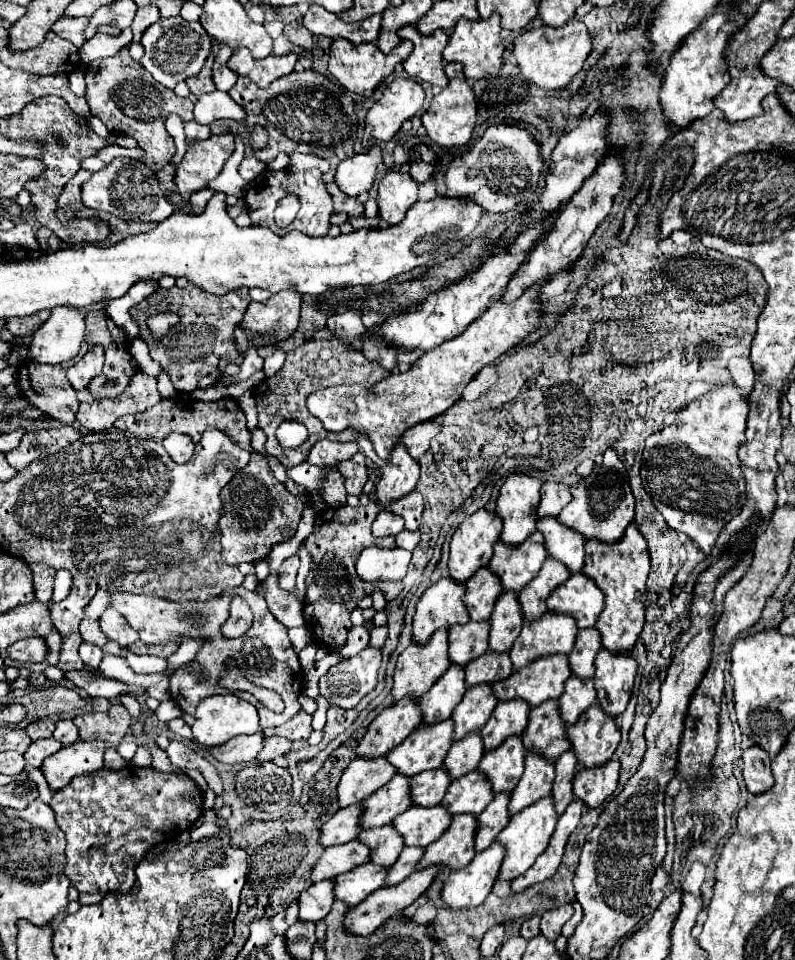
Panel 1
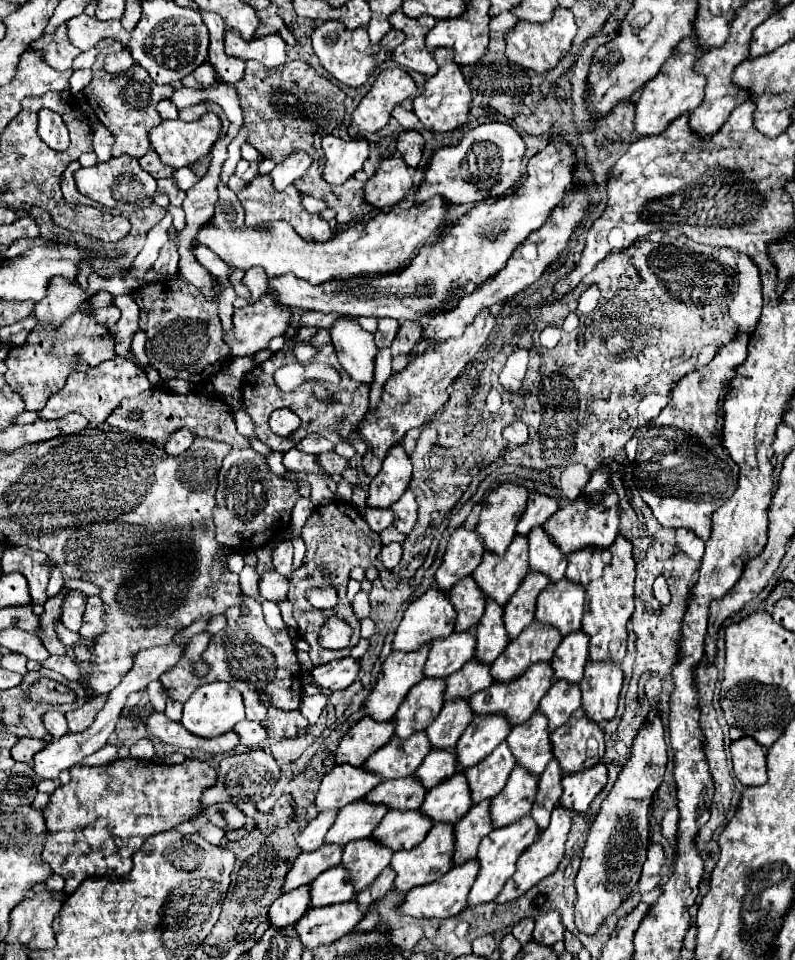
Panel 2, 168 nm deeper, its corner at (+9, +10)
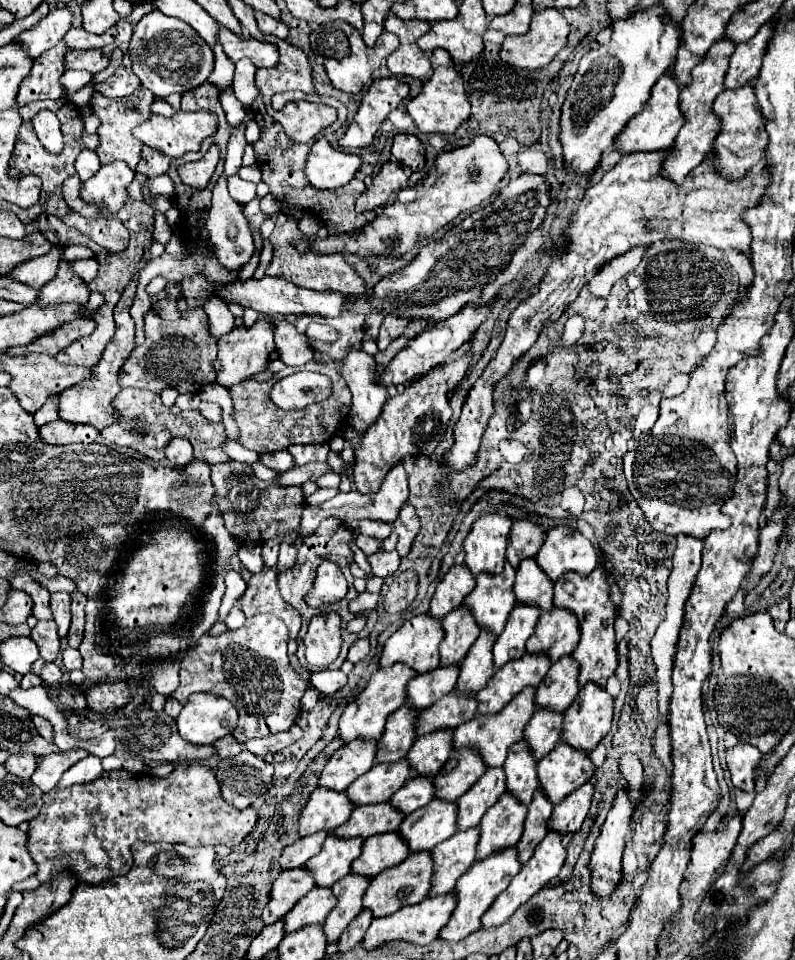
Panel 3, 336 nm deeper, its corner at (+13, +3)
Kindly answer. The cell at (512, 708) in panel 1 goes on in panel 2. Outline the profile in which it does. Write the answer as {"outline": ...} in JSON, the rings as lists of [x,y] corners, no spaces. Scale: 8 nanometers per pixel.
{"outline":[[[472,719],[454,749],[458,759],[456,773],[464,773],[464,769],[480,763],[508,733],[508,723],[504,723],[504,719]]]}

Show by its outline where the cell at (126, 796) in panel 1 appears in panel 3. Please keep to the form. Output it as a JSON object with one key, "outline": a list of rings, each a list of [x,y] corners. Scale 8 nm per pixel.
{"outline":[[[190,764],[190,766],[176,766],[176,770],[168,778],[156,778],[146,772],[126,772],[126,770],[112,770],[104,772],[98,780],[86,784],[72,784],[62,790],[50,790],[44,794],[44,804],[40,814],[30,820],[28,830],[28,852],[32,860],[38,864],[36,878],[40,882],[52,882],[56,874],[74,866],[74,874],[80,882],[86,884],[100,884],[108,878],[124,876],[132,868],[132,844],[134,842],[174,842],[186,846],[200,846],[200,844],[224,844],[224,846],[238,846],[254,828],[258,814],[252,808],[236,810],[228,806],[220,796],[218,780],[208,766]]]}

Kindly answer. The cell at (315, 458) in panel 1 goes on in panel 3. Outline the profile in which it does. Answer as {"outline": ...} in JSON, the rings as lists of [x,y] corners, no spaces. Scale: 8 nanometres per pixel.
{"outline":[[[292,444],[292,446],[288,446],[288,452],[296,458],[296,466],[302,466],[312,460],[326,462],[330,448],[328,448],[328,444]]]}

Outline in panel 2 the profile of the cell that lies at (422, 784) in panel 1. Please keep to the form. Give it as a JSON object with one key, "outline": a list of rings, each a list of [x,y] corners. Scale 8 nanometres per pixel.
{"outline":[[[414,777],[408,779],[392,779],[388,783],[376,785],[364,801],[370,805],[386,805],[388,809],[396,811],[414,811],[420,809],[420,803],[424,801],[424,787]]]}

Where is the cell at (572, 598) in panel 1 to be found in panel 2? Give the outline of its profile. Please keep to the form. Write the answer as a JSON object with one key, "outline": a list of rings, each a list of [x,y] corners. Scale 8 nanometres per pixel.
{"outline":[[[556,583],[556,587],[546,587],[538,595],[536,621],[550,625],[560,631],[562,637],[580,631],[580,619],[584,615],[584,591],[576,583]]]}

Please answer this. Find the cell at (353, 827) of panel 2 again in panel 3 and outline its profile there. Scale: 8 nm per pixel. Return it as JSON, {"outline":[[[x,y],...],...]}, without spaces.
{"outline":[[[328,834],[320,854],[316,854],[306,864],[306,868],[314,872],[316,884],[332,886],[334,882],[344,878],[350,872],[352,862],[360,856],[362,844],[364,842],[360,842],[360,838],[344,838],[344,842],[340,842],[340,838],[332,838],[332,834]]]}

